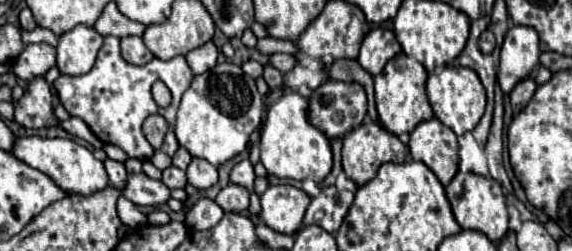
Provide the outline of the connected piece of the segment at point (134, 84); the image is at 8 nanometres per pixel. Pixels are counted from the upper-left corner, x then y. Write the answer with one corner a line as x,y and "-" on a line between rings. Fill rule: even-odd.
108,35
108,37
104,37
104,45
96,57
94,67
88,73
84,73
84,75
60,75
54,81
54,89
58,91
58,97
60,97
60,103
64,105
64,109
72,117
82,119
88,125
88,129
102,143
118,145
128,157
136,157
136,159
144,161
144,159
152,159
152,155
154,155
152,145
146,141
146,137
142,133
142,123
152,113
160,113
168,121
168,133
164,137
162,151
168,155
174,155
176,149
180,147
178,139
174,135
176,109
178,109
182,93
190,87
192,77
194,75
192,75
186,59
182,55
168,59
168,61
154,57
150,63
146,63
142,67
130,65
120,55
120,39
-
154,81
164,81
166,87
170,89
172,103
168,107
158,107
156,101
152,99
150,87

